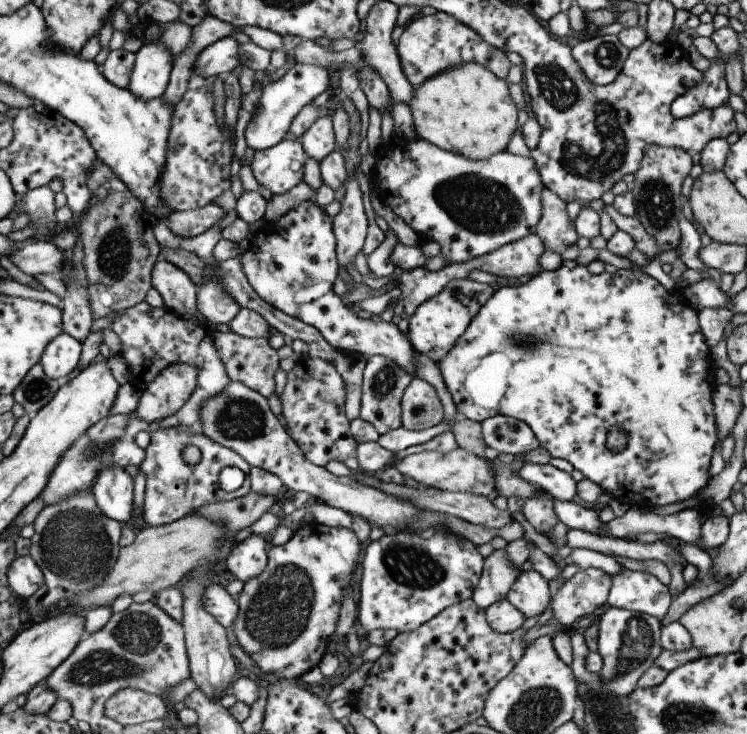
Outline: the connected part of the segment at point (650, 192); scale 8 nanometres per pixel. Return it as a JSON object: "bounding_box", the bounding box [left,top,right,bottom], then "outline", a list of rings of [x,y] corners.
{"bounding_box":[630,145,695,254],"outline":[[[654,145],[644,150],[642,164],[634,174],[634,186],[630,191],[636,202],[636,217],[644,230],[656,240],[658,254],[678,247],[681,239],[678,220],[682,215],[682,184],[695,163],[685,150]]]}

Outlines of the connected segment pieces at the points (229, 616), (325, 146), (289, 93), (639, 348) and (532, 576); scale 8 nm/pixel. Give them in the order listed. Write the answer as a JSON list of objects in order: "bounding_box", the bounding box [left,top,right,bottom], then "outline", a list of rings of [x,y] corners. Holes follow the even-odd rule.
[{"bounding_box":[203,581,238,628],"outline":[[[211,581],[203,594],[204,610],[226,628],[232,627],[238,616],[237,599],[228,594],[226,588],[218,581]]]},{"bounding_box":[300,113,338,164],"outline":[[[324,113],[300,138],[307,157],[316,160],[318,164],[338,147],[334,136],[333,118]]]},{"bounding_box":[246,63,330,152],"outline":[[[295,63],[280,80],[270,82],[261,88],[262,102],[258,104],[252,119],[247,124],[246,140],[247,146],[254,152],[268,150],[276,146],[281,140],[288,136],[290,124],[296,118],[296,114],[314,98],[327,90],[330,84],[328,68],[316,65],[304,65]]]},{"bounding_box":[437,260,717,507],"outline":[[[562,260],[560,268],[552,272],[542,271],[526,284],[496,290],[470,321],[466,332],[454,342],[454,348],[450,348],[450,352],[438,360],[437,367],[461,417],[481,423],[496,415],[508,415],[525,422],[536,435],[540,446],[548,450],[552,457],[568,460],[586,479],[592,480],[604,492],[630,507],[684,502],[698,496],[711,479],[710,460],[717,441],[717,424],[712,400],[716,370],[708,359],[712,358],[711,348],[706,345],[700,331],[696,310],[690,308],[682,294],[681,288],[668,292],[660,282],[636,268],[636,265],[630,270],[618,269],[614,274],[607,271],[595,274],[576,261]],[[614,426],[618,426],[628,436],[628,444],[622,452],[613,453],[606,446],[608,430]]]},{"bounding_box":[507,569,552,618],"outline":[[[534,569],[520,571],[520,576],[512,584],[507,600],[513,604],[524,618],[541,616],[552,602],[548,581]]]}]

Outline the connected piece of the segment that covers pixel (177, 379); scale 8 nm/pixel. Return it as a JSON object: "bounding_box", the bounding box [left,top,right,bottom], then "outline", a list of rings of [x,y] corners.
{"bounding_box":[133,364,196,423],"outline":[[[190,364],[167,366],[143,390],[133,413],[147,423],[172,416],[188,402],[196,383],[194,368]]]}

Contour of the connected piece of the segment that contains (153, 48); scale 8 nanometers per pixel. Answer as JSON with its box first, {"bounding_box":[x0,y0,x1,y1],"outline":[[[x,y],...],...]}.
{"bounding_box":[128,42,172,100],"outline":[[[156,42],[146,43],[135,52],[135,63],[128,90],[140,100],[163,96],[172,72],[170,48]]]}

